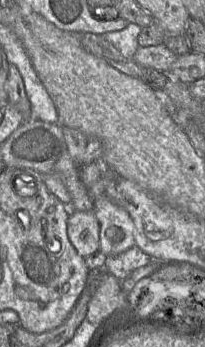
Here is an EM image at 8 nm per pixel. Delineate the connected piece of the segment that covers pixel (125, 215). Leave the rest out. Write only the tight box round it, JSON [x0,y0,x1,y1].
[92,194,135,256]

